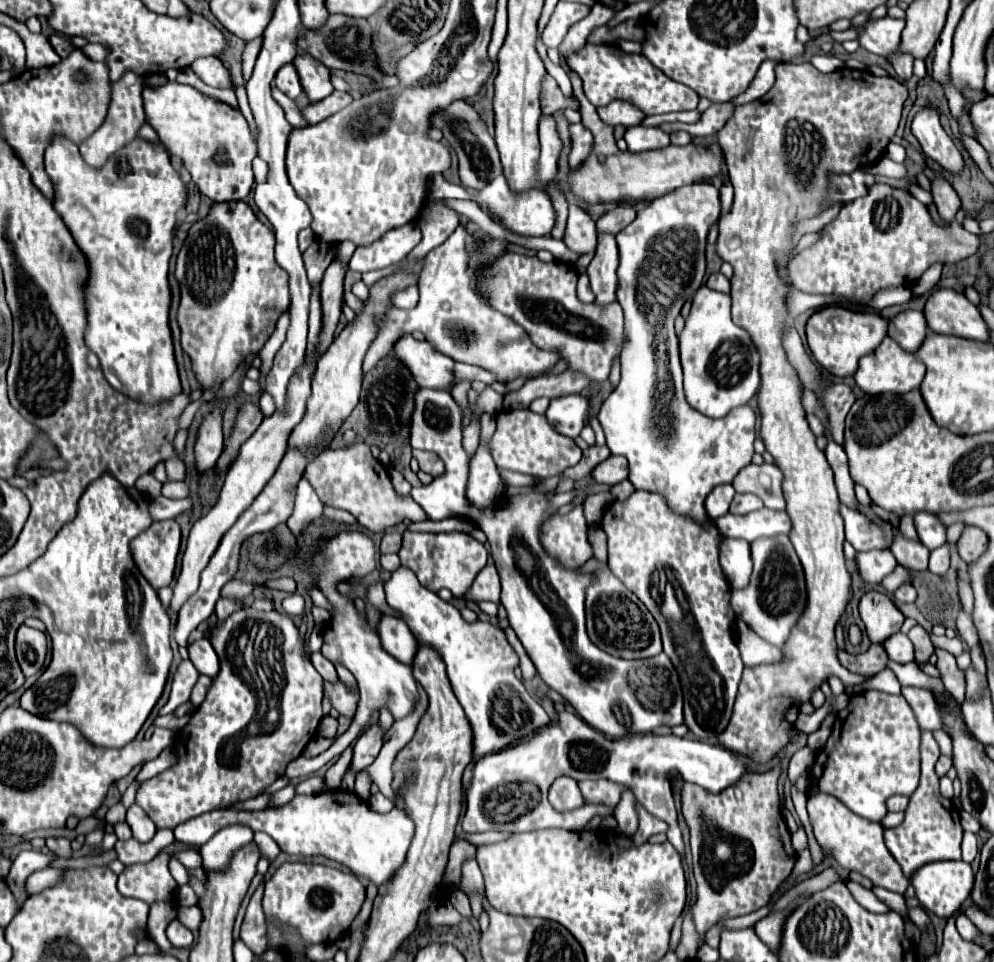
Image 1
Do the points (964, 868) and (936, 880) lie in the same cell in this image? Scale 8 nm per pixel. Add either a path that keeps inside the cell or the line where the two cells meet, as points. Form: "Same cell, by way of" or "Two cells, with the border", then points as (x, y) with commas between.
Same cell, by way of (946, 870)

